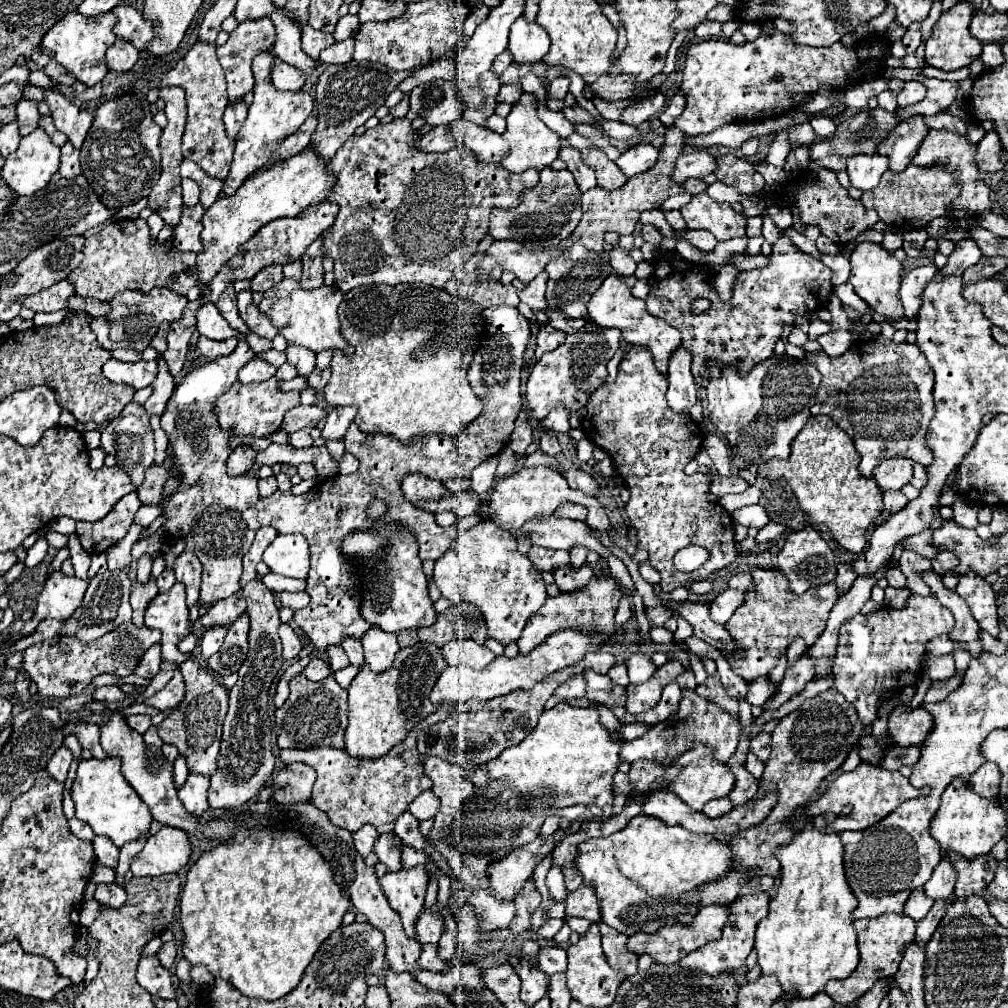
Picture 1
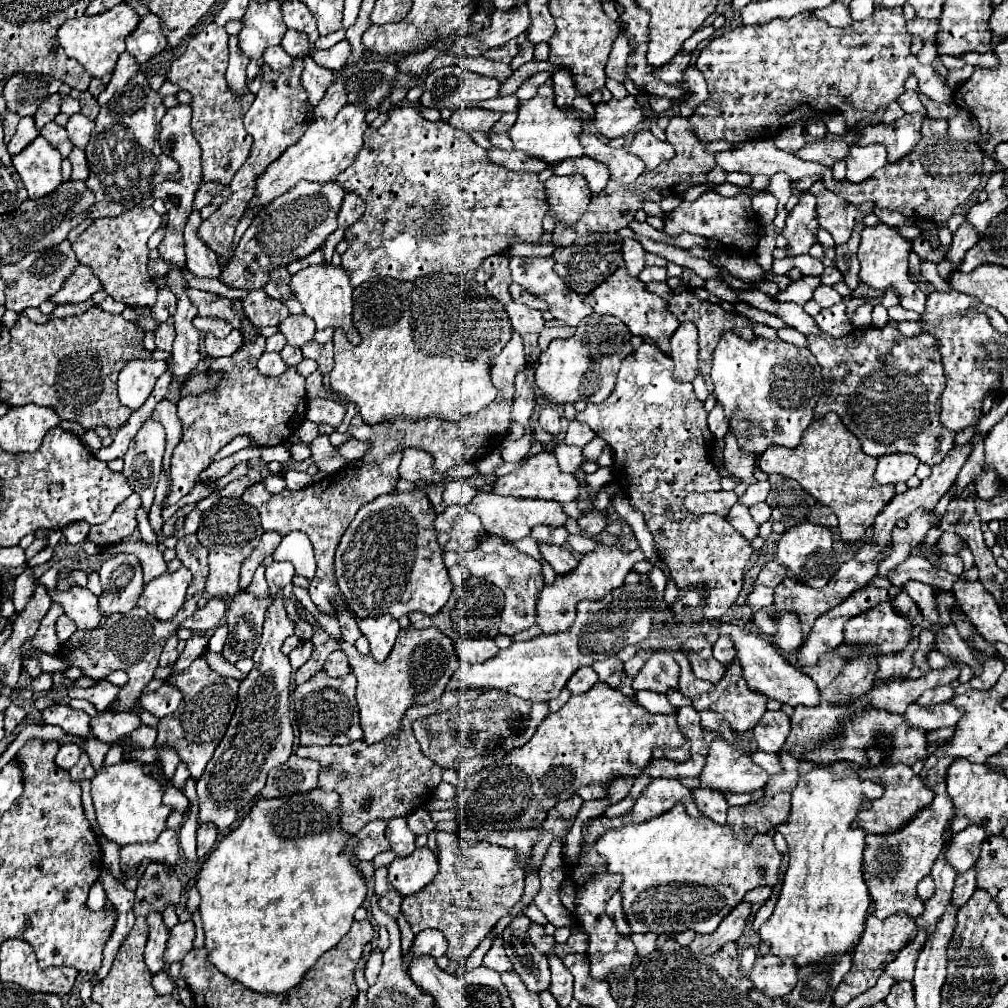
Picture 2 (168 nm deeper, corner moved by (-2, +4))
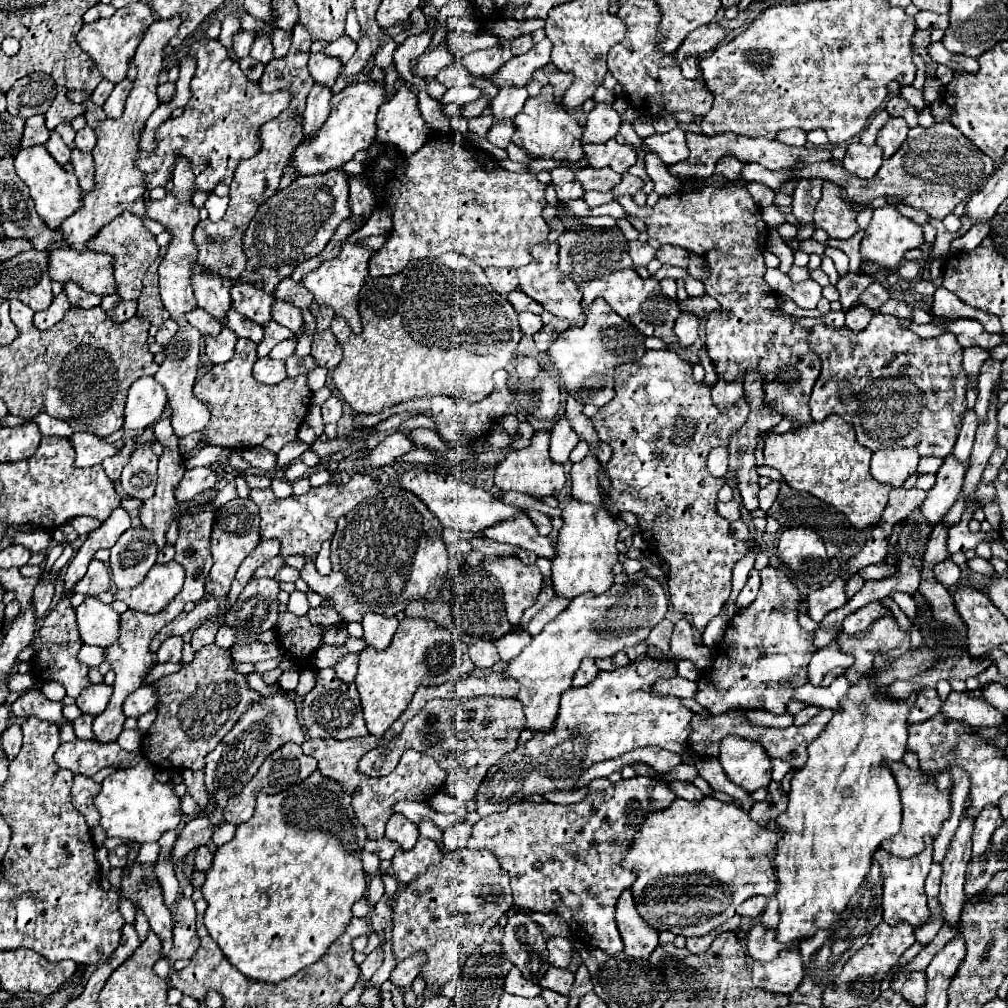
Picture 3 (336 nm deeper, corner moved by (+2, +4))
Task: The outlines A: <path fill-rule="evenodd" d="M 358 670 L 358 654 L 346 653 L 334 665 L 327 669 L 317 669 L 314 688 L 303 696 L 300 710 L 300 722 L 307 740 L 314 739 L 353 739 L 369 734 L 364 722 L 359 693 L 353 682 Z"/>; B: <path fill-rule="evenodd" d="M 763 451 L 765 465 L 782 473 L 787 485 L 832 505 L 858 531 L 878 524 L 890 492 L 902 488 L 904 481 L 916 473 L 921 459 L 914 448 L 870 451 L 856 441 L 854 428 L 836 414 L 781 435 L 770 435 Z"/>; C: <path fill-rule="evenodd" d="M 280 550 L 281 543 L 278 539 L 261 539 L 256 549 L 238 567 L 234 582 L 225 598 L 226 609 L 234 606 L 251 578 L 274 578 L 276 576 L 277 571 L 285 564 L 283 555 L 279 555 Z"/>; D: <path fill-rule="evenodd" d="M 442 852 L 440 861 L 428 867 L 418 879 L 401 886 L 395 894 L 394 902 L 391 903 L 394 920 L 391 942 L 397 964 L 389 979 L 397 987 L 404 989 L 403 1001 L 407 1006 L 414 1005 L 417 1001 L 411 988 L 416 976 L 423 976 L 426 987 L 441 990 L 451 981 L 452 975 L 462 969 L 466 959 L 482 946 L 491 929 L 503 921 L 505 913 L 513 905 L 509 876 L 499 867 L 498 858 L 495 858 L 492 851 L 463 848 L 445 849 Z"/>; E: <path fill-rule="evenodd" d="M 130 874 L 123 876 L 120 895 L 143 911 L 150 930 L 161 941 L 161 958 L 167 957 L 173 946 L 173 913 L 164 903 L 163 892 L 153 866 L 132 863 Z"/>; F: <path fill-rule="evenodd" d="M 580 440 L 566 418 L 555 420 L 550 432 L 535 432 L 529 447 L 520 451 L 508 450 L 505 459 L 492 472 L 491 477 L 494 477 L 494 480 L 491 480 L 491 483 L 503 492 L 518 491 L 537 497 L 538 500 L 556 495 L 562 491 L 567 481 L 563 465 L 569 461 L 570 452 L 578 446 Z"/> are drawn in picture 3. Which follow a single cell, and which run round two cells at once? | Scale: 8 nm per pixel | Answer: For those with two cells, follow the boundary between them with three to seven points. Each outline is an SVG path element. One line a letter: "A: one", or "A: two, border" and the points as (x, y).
A: two, border (333, 667), (333, 671), (341, 680), (352, 682)
B: two, border (873, 452), (870, 457), (869, 472), (877, 480), (892, 488)
C: two, border (278, 554), (263, 562), (251, 574), (252, 577)
D: two, border (397, 962), (417, 950), (423, 950), (426, 954), (426, 960), (420, 967), (420, 973)
E: one
F: two, border (550, 432), (549, 456), (555, 462), (562, 465)

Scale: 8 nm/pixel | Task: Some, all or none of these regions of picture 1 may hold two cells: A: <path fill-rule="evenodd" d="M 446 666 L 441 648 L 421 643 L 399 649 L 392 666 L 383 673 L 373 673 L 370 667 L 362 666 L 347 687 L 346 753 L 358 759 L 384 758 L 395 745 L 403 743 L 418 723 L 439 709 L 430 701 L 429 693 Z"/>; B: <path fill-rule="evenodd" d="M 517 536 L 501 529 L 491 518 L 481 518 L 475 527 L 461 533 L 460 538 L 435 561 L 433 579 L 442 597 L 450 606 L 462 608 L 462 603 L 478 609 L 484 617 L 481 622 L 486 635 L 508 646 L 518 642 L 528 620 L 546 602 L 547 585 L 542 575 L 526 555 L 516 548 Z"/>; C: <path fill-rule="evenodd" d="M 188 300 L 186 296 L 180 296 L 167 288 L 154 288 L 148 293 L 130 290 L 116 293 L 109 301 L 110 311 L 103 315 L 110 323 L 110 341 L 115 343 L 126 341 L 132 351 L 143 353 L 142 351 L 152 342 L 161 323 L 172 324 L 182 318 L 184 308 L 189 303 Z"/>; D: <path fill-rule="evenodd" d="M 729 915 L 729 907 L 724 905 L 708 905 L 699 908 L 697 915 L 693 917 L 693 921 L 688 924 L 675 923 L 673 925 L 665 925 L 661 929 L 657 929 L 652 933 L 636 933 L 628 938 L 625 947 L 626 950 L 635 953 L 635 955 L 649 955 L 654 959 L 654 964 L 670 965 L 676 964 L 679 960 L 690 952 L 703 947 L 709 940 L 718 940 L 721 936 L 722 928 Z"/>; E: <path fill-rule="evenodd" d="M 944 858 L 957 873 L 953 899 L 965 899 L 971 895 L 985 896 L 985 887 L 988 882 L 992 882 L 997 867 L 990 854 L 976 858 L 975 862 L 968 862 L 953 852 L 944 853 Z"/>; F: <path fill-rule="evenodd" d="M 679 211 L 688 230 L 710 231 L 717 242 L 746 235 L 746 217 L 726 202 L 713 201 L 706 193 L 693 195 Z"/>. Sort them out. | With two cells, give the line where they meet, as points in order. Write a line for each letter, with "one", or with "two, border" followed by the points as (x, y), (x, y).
A: one
B: one
C: one
D: one
E: one
F: one

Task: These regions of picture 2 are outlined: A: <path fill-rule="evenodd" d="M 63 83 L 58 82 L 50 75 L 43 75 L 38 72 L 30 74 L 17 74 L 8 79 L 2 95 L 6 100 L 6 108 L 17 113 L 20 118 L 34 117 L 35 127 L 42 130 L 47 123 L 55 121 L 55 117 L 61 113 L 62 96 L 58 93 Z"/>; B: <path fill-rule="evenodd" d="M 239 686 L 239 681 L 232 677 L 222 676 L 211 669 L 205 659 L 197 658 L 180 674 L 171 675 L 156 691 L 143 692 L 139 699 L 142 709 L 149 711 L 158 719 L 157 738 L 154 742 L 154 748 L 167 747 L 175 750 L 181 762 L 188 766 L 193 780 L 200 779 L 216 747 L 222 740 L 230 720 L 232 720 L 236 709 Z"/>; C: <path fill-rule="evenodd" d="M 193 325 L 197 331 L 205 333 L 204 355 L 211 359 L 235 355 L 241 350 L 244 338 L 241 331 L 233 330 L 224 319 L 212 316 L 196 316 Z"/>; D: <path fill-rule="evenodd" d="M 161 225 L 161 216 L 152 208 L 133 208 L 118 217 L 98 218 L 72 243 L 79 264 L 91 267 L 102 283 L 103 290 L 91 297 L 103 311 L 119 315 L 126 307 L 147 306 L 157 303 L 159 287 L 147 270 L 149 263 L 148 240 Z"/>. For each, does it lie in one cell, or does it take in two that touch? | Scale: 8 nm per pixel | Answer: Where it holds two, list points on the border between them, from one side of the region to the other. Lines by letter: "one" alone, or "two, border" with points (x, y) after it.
A: two, border (57, 93), (51, 94), (35, 110), (33, 116)
B: two, border (166, 682), (175, 686), (181, 693), (181, 701), (171, 714), (166, 714), (158, 720)
C: two, border (233, 330), (222, 337), (209, 332), (206, 334)
D: two, border (103, 290), (115, 299), (126, 306)

